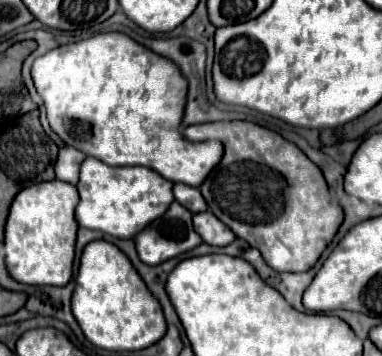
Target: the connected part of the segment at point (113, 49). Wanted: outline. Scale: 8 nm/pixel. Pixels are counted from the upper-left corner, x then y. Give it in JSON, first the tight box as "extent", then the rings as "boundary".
{"extent":[32,33,220,187],"boundary":[[[100,33],[90,39],[60,45],[32,63],[32,81],[46,105],[46,115],[52,131],[64,141],[64,145],[82,151],[88,157],[100,159],[110,167],[142,165],[172,183],[184,183],[198,187],[206,175],[220,161],[220,141],[190,143],[180,133],[180,121],[186,105],[186,79],[178,73],[178,67],[138,45],[124,33]]]}

